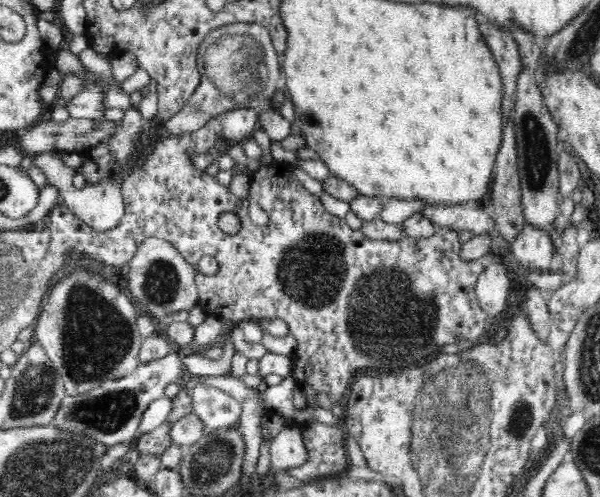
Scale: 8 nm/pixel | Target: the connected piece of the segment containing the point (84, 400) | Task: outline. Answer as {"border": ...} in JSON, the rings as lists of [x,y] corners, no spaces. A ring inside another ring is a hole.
{"border":[[[171,352],[161,359],[141,362],[128,376],[105,380],[101,386],[85,395],[66,396],[52,425],[78,435],[86,435],[105,446],[114,446],[123,441],[134,442],[140,434],[138,427],[149,404],[165,397],[168,385],[181,382],[182,359],[183,353]]]}

